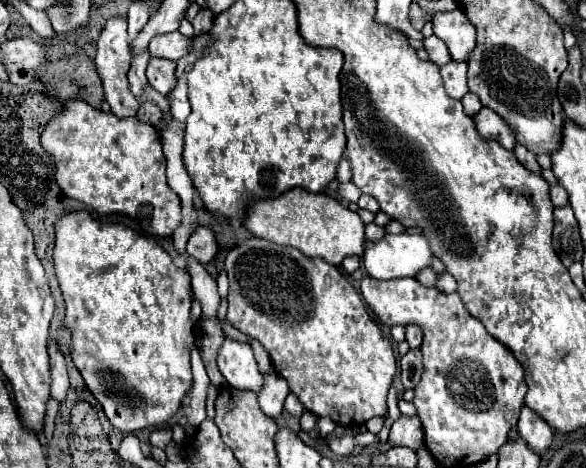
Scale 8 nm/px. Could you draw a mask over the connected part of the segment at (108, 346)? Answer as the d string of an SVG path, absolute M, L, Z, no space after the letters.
M72 211L54 223L54 271L66 301L64 325L72 335L72 361L106 417L122 433L166 423L192 387L190 349L194 323L190 319L190 275L149 235L122 223L96 221L88 211Z

